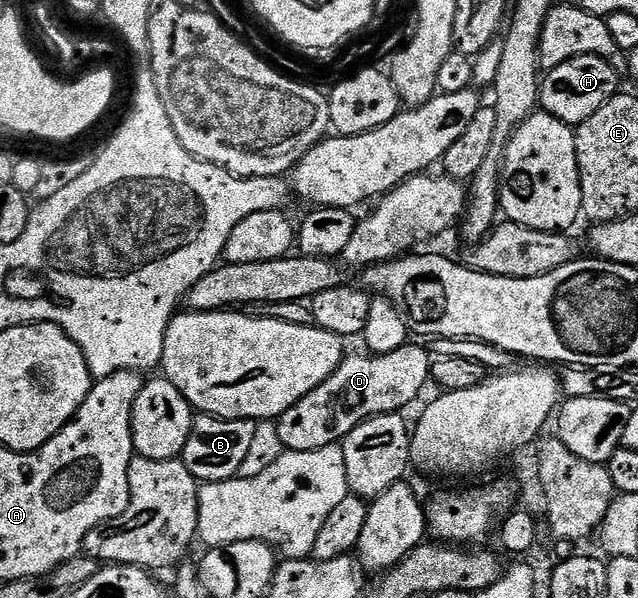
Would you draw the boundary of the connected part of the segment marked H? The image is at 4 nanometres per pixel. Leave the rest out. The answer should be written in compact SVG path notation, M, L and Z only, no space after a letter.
M574 56L566 60L561 66L550 69L542 77L539 85L539 108L557 118L561 122L572 126L583 124L605 102L609 102L620 91L620 73L605 58L596 56Z

